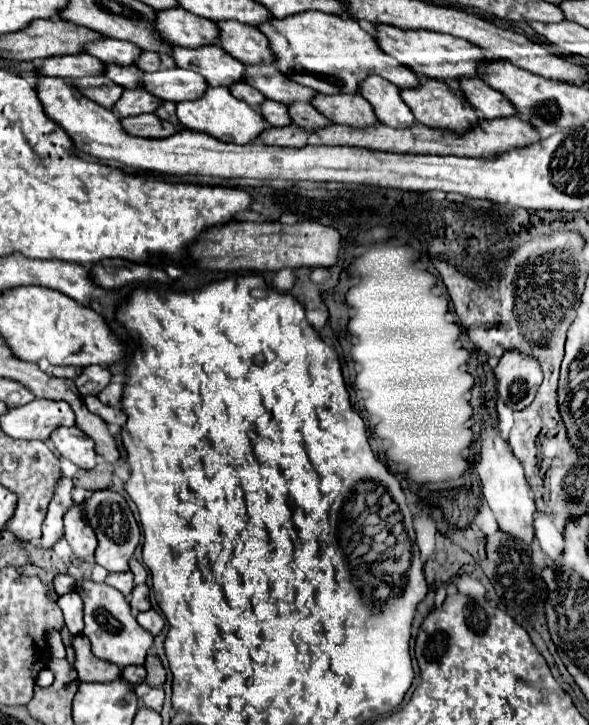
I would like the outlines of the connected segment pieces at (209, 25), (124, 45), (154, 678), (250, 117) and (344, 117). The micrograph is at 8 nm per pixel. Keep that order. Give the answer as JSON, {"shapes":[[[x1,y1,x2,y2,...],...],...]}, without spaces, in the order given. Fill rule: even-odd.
{"shapes":[[[182,7,158,11,156,25,172,45,198,49,200,45,218,43,218,25,204,17,194,17,194,13,186,13]],[[102,39,86,45,86,53,98,57,104,63,114,65,134,65,134,61,142,55,142,49,138,49,134,43,128,41,114,41,114,39]],[[148,655,144,667,146,667,146,671,148,671,146,683,148,683,148,685,154,685,154,687,162,687,164,681,166,681,166,671,164,671,160,659,154,657,154,655]],[[210,87,206,91,206,97,198,101,176,103,176,115,186,129,210,133,210,137,218,137,220,141,230,141,238,145,258,141,258,137,268,129,268,121,262,117,262,113,258,109,252,109,244,101,238,101,228,87]],[[316,95,312,105,332,123,350,125,350,127,364,127,364,125,378,125,378,117,374,117,372,105,360,95]]]}

